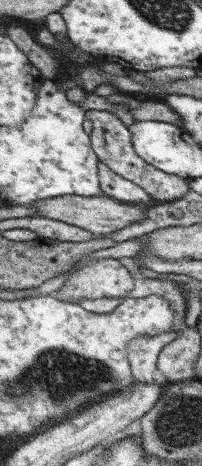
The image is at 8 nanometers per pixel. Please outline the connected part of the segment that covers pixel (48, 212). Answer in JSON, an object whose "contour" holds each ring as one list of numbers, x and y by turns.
{"contour":[[65,196,65,198,49,198,43,202,35,202,31,208,39,212,39,218,49,218,49,220,59,220,77,228,83,228,91,232,95,238,105,238,111,236,117,230,123,230,135,222,141,222,147,218,147,206,139,202,121,202,109,196]]}

